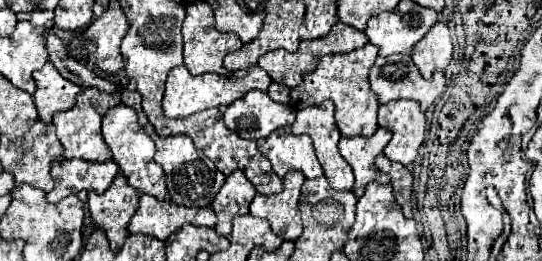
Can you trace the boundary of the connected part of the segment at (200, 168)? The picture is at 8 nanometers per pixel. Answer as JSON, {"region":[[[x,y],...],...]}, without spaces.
{"region":[[[152,124],[144,126],[144,132],[154,140],[156,144],[156,156],[154,160],[164,168],[166,174],[166,184],[168,184],[168,194],[172,202],[178,202],[182,206],[210,206],[214,196],[218,194],[224,174],[214,166],[212,160],[208,160],[200,150],[194,148],[192,140],[188,136],[158,136],[154,132]]]}

